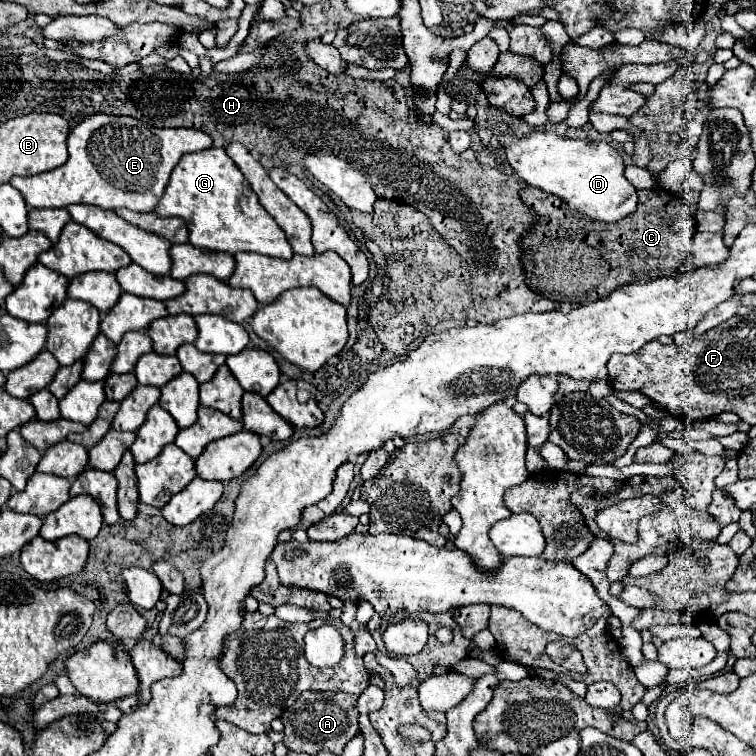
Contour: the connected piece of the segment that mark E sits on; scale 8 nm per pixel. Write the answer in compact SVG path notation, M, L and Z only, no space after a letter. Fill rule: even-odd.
M92 114L68 136L70 156L66 164L38 176L14 176L10 184L32 208L66 208L70 204L94 204L104 210L128 208L152 212L164 194L172 168L182 154L200 152L212 146L212 138L194 128L154 128L132 116ZM92 140L92 152L90 152Z

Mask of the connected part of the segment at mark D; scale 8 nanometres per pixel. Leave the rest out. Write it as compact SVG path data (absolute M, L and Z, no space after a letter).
M530 132L528 136L502 134L498 140L518 178L534 188L558 196L570 210L600 222L618 222L636 210L636 188L624 176L622 156L610 148L608 142L560 138L552 132Z

